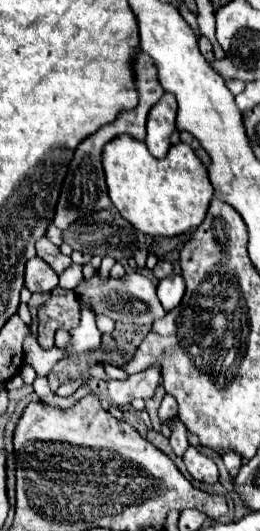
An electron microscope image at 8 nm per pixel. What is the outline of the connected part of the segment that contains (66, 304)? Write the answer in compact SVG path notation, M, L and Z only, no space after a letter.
M55 288L51 298L39 308L39 336L37 342L44 349L54 347L55 332L59 329L70 331L80 323L81 306L73 290Z

